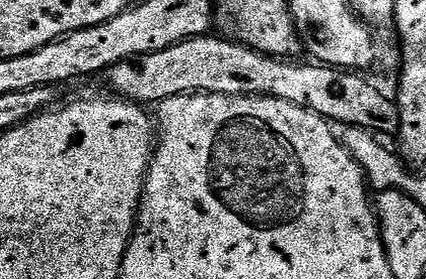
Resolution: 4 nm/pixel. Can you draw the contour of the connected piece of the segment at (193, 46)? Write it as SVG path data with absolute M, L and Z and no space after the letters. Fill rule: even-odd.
M207 33L201 38L162 48L162 52L139 54L114 64L106 72L106 79L112 85L111 93L125 102L137 104L159 104L179 94L273 97L307 107L312 113L327 118L329 123L341 122L344 128L360 126L381 135L395 135L399 131L400 109L395 101L359 73L323 64L299 66L296 60L273 58L227 37L212 37Z

